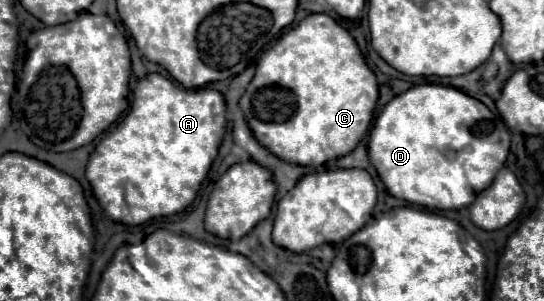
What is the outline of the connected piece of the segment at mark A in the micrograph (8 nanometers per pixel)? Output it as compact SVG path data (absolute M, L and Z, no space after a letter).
M159 73L143 77L125 119L107 133L87 163L87 181L105 215L125 225L183 211L209 173L225 133L225 101L215 89L185 89Z

